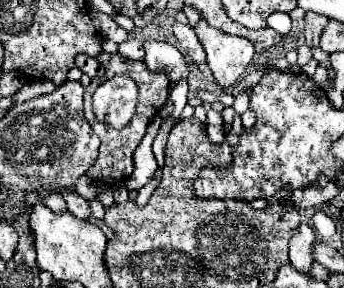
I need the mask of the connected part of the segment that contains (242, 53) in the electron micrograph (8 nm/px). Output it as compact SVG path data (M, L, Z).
M200 19L194 29L206 51L206 61L214 75L214 81L220 87L234 85L254 57L254 43L210 27L206 19Z

